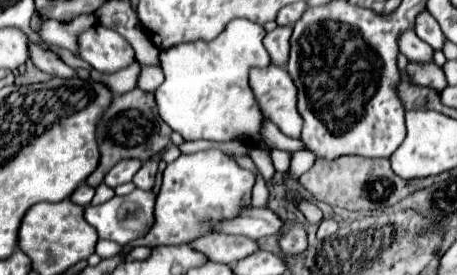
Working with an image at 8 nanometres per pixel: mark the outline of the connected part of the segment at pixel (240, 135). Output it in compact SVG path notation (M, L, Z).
M233 19L219 37L209 43L185 43L161 51L165 81L155 91L159 117L185 141L251 141L267 149L259 139L261 111L247 83L253 65L269 65L269 53L263 47L265 29L253 21Z

